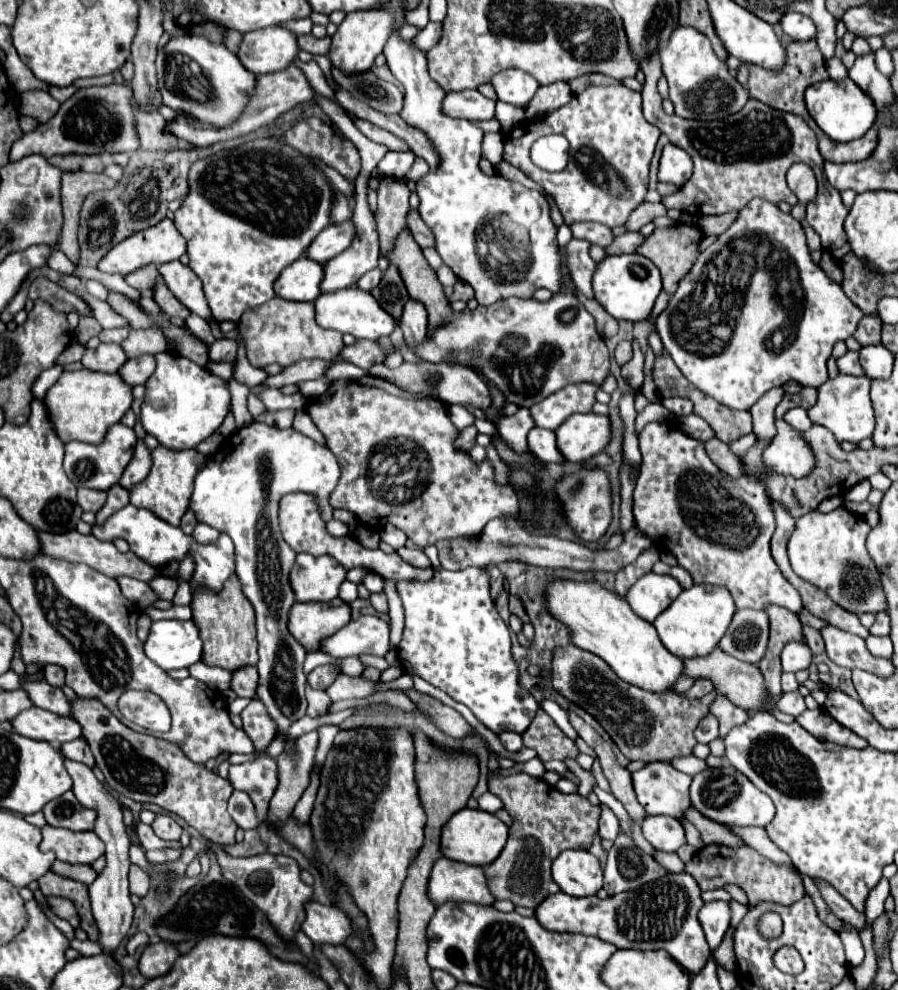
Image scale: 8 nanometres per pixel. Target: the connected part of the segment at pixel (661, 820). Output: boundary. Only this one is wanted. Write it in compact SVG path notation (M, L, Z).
M648 815L640 823L642 835L654 845L658 851L676 851L680 845L686 843L682 825L668 815Z

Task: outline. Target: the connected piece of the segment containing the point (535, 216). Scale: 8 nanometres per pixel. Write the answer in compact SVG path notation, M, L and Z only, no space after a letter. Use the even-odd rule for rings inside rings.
M394 33L384 47L384 55L392 75L404 85L404 109L400 117L406 119L410 127L426 131L426 137L438 151L438 167L416 181L416 193L420 197L420 217L432 229L436 251L442 261L462 281L472 285L480 305L492 305L508 297L530 299L540 287L556 293L560 289L560 249L556 241L556 225L550 219L550 207L542 193L516 185L498 173L486 175L478 167L484 133L466 119L450 119L448 115L442 115L442 95L446 93L434 83L434 79L430 79L424 51L400 41L398 33ZM494 215L514 215L514 219L526 223L526 231L530 231L530 267L526 267L526 275L522 275L518 283L498 283L498 279L482 267L482 259L478 259L478 251L474 251L474 235L478 235L478 227L494 219Z

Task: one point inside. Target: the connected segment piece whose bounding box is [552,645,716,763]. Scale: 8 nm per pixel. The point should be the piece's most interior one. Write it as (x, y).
(649, 727)

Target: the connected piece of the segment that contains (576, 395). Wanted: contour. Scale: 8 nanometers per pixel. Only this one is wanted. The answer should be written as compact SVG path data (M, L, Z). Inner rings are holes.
M576 383L570 387L564 387L562 391L542 399L534 407L530 407L530 413L534 417L534 423L544 429L556 431L572 413L588 413L592 411L592 405L596 403L596 391L600 387L594 387L594 383Z

